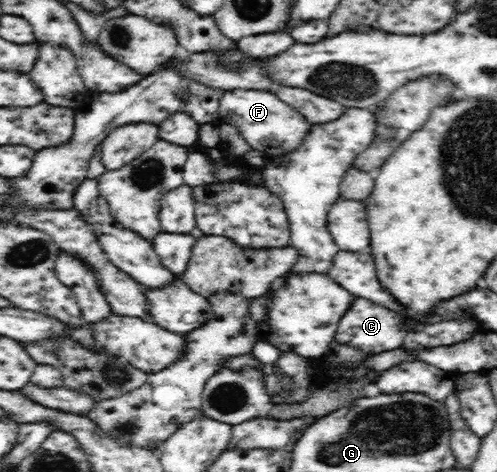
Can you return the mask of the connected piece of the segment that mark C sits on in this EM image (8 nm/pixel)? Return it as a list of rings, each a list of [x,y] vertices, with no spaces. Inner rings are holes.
[[[361,297],[354,298],[355,300],[353,300],[352,305],[343,313],[339,321],[335,340],[339,340],[341,344],[357,346],[363,352],[373,352],[373,354],[399,348],[403,344],[405,334],[407,334],[405,326],[401,324],[403,322],[403,316],[401,314],[395,314],[395,312],[391,312],[391,310],[387,310],[387,308],[371,302],[371,300],[365,300],[365,298]]]

